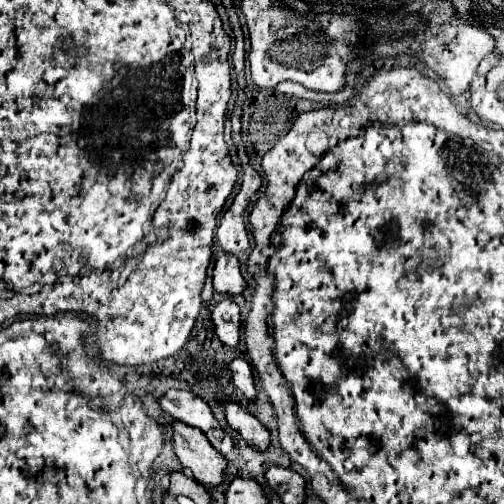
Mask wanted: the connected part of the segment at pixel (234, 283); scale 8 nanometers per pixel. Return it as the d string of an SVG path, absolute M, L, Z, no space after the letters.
M230 253L220 255L214 267L214 289L226 295L242 295L246 287L248 283L240 273L238 257Z

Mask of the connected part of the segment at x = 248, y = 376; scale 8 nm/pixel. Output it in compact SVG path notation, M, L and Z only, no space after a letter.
M234 359L228 363L228 369L232 371L234 385L244 393L248 401L256 399L256 385L254 385L254 371L244 359Z

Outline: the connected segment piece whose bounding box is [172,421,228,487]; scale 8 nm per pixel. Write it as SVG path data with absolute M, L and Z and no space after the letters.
M180 421L172 423L172 433L176 455L180 463L192 471L194 479L208 487L220 485L224 481L228 461L222 453L214 451L204 433Z

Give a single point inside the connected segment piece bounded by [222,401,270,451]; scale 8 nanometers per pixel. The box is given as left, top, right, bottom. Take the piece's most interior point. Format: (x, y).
(253, 432)

